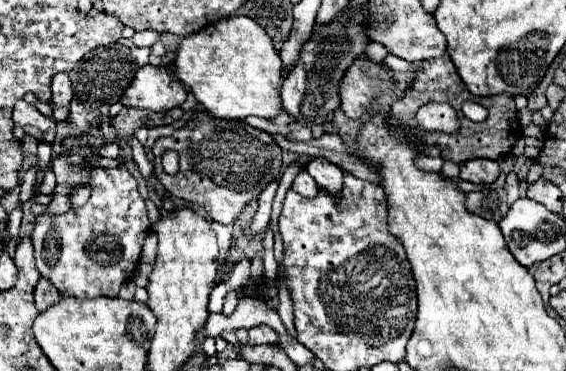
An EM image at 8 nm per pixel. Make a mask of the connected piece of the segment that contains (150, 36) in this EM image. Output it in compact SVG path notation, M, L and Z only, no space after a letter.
M143 30L143 32L135 32L133 36L133 44L135 46L145 46L145 48L151 48L155 42L157 42L159 34L155 30Z

